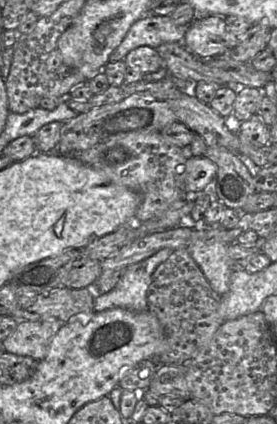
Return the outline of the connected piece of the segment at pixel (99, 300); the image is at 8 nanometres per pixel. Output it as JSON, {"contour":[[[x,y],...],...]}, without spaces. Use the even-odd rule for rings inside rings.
{"contour":[[[163,248],[148,258],[127,266],[123,276],[112,290],[97,294],[94,298],[94,311],[122,308],[139,313],[148,310],[147,291],[152,274],[172,251],[169,248]]]}

